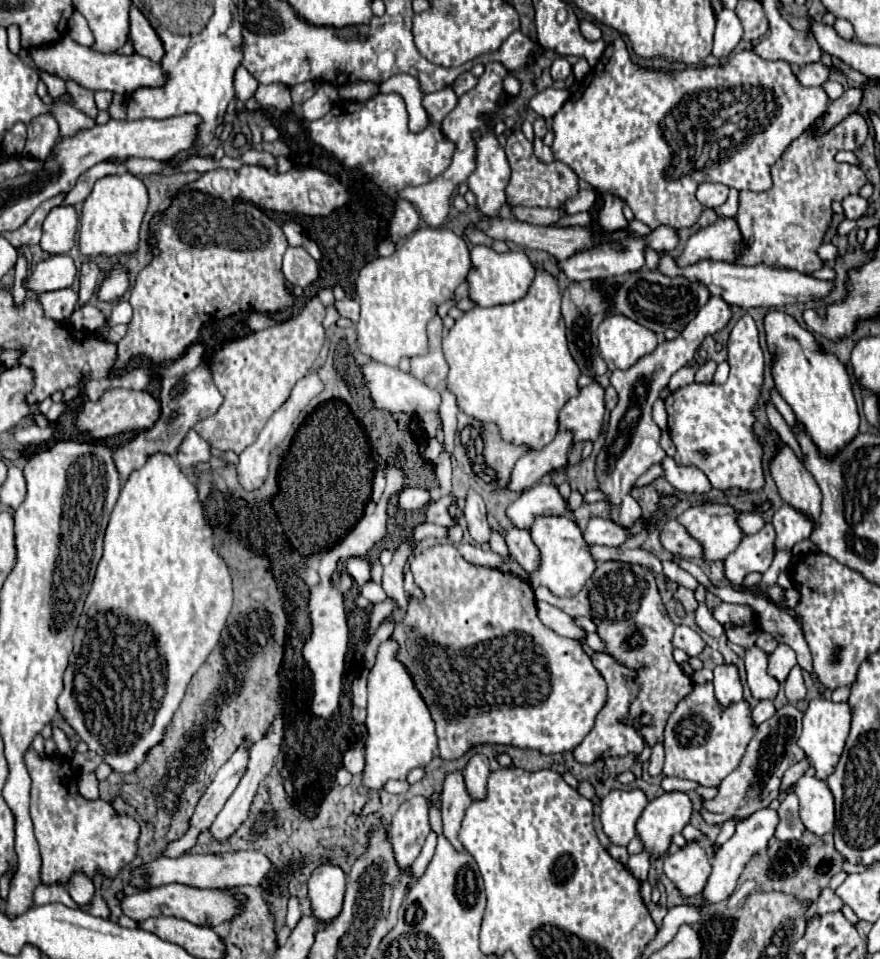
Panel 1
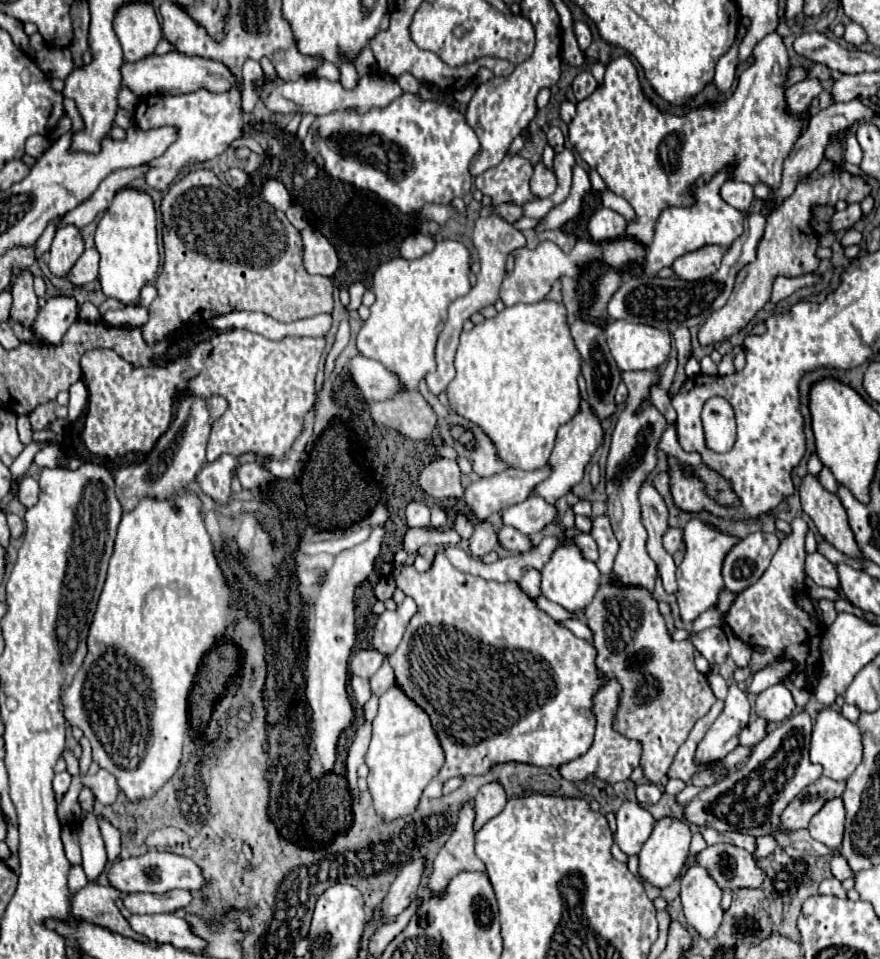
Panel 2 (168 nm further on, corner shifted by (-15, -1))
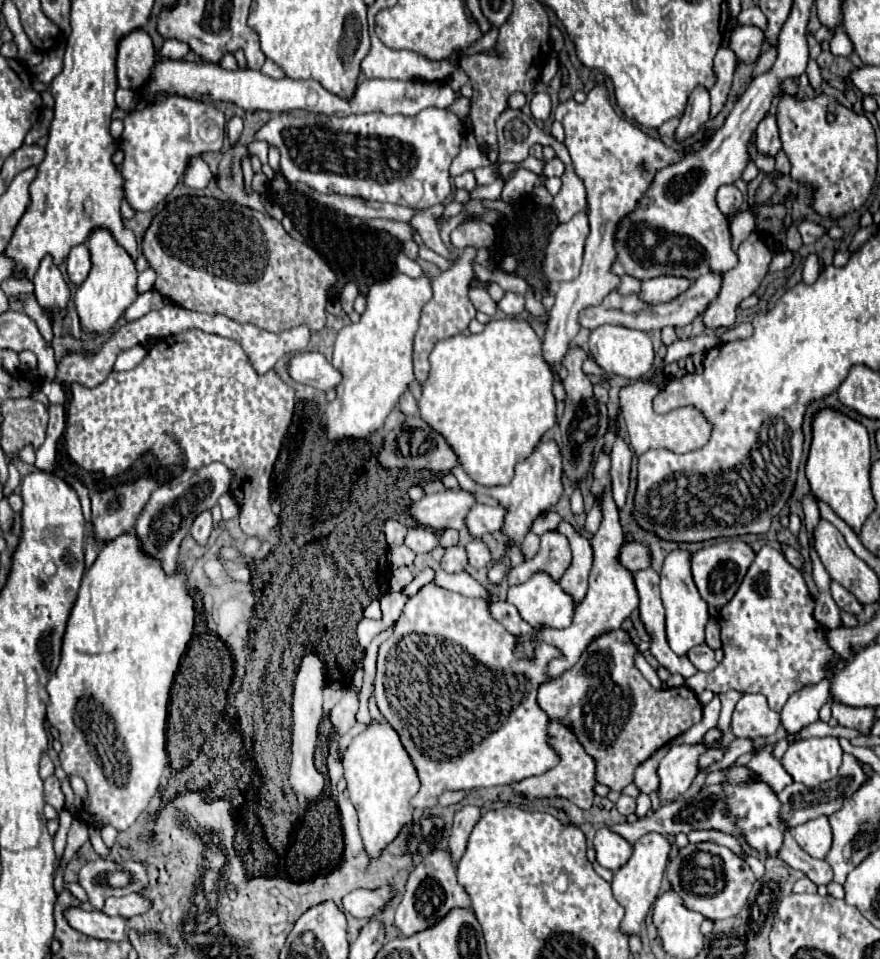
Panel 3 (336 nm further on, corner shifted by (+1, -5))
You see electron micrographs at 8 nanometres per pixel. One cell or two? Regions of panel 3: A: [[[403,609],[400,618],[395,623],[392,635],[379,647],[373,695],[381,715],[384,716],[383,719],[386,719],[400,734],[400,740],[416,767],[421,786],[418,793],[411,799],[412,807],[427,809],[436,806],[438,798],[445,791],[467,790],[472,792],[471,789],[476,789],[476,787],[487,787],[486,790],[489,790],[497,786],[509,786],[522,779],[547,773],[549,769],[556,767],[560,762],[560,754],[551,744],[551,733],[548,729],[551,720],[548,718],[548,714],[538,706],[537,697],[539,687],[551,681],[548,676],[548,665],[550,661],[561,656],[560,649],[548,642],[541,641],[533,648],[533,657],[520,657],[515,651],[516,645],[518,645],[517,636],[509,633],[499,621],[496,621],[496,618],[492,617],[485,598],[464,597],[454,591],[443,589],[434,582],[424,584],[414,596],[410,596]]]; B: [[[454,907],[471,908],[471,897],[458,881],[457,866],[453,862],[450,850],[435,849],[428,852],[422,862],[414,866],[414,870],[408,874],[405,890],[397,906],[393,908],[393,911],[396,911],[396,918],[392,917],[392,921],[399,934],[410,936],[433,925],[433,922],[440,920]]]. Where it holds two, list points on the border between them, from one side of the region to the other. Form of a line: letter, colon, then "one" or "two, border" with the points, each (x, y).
A: one
B: one

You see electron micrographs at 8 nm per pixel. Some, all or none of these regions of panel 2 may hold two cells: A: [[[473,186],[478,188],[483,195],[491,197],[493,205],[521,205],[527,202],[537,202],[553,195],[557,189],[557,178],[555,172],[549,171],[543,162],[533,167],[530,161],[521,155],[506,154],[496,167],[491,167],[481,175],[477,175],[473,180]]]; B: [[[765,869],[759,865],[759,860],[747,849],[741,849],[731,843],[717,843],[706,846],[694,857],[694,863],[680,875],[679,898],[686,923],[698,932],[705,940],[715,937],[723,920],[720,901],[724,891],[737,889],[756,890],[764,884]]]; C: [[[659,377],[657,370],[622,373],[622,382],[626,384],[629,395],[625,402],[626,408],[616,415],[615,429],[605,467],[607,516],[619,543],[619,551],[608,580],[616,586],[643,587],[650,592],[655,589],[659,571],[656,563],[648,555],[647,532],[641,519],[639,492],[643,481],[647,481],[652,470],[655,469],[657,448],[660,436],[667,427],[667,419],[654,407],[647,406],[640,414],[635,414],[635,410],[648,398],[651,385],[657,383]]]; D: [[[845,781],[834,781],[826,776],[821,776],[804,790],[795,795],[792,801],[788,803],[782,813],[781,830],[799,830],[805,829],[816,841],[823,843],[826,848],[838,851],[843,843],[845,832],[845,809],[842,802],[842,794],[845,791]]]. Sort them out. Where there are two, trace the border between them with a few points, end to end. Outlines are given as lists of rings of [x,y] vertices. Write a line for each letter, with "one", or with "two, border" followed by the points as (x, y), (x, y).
A: two, border (533, 167), (528, 183), (529, 188), (539, 199)
B: two, border (694, 863), (701, 865), (723, 891)
C: one
D: two, border (840, 798), (833, 797), (828, 800), (811, 817), (807, 829)

